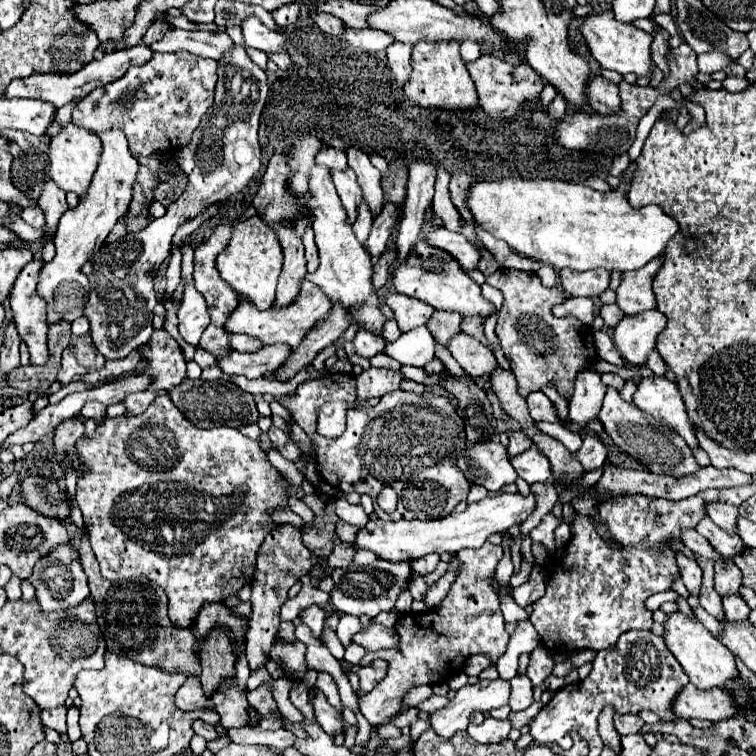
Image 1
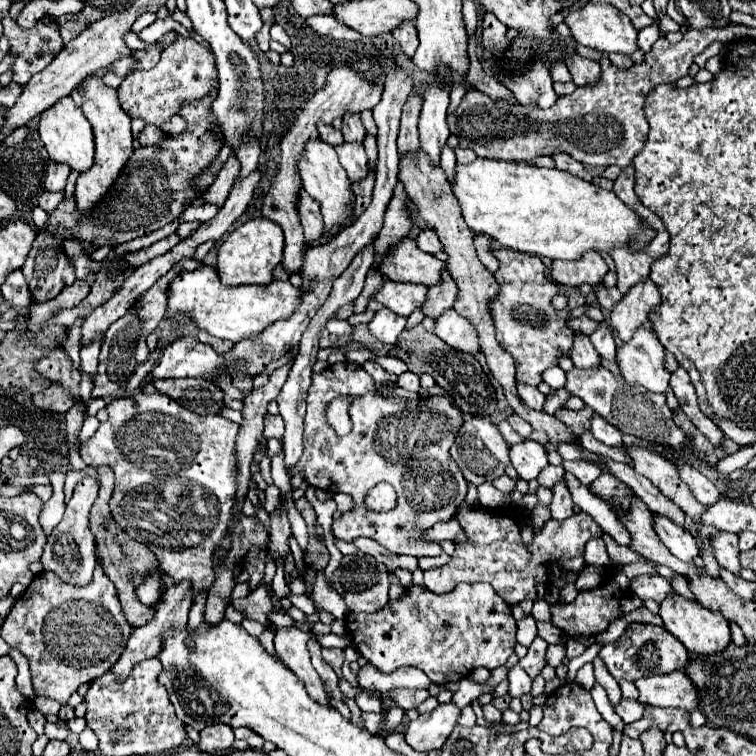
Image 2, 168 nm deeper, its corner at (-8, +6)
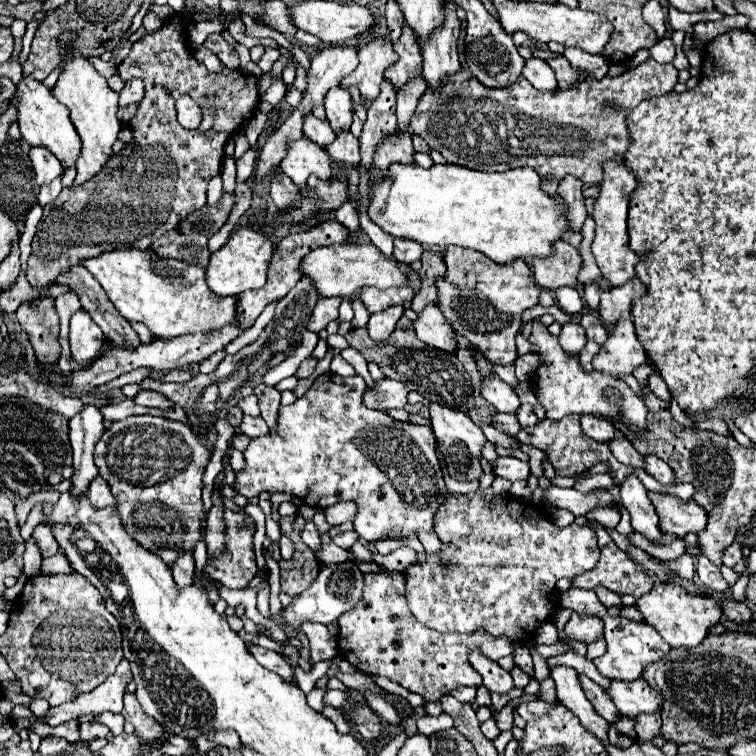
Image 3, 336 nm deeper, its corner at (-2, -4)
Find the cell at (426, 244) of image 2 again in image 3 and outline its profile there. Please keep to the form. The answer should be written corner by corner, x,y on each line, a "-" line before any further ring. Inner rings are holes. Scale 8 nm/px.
395,240
393,258
397,258
399,262
413,264
413,262
421,260
421,252
423,252
423,246
417,244
415,240

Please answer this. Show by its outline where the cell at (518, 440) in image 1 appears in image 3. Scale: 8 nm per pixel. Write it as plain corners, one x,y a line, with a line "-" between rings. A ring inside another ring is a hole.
495,414
493,416
493,426
509,436
517,436
517,432
521,430
519,420
515,414

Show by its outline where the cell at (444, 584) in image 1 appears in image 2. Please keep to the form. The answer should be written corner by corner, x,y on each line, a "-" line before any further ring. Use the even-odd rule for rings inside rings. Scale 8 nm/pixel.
463,502
459,510
455,512
455,518
459,520
461,528
465,530
467,540
461,544
455,544
455,552
451,554
451,560
439,568
431,568
425,572
425,586
435,592
451,592
459,582
487,582
493,586
493,590
509,604
515,606
523,600
535,600
537,598
537,584
547,584
549,578
549,564
557,558
575,558
585,554
585,544
591,538
601,538
603,530
589,514
573,514
565,520
547,520
539,534
535,534
531,544
525,544
521,540
521,528
519,524
525,520
525,516
519,514
517,506
507,506
503,510
483,508
483,506
469,506

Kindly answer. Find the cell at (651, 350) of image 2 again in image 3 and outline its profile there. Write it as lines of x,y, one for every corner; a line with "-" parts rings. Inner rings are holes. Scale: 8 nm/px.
625,316
611,328
607,342
593,358
593,368
609,376
621,378
633,374
633,370
645,362
645,348
635,332
633,320

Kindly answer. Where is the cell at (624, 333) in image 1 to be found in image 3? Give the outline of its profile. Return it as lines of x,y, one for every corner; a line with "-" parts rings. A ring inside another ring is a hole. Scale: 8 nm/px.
637,277
621,288
611,288
609,292
605,292
601,296
601,310
599,310
605,326
613,328
613,324
617,324
621,316
627,316
631,312
633,300
641,298
646,292
645,285

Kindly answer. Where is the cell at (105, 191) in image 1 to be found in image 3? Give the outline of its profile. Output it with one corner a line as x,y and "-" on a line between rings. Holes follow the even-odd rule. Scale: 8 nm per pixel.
61,34
61,48
65,50
65,58
59,66
63,68
63,72
51,92
61,104
65,104
71,110
71,122
73,122
77,134
81,136
83,148
81,148
79,160
75,164
75,168
77,168
75,184
85,184
85,180
91,180
93,176
97,176
97,172
101,172
101,168
113,156
113,144
121,130
121,122
117,120
119,94
115,94
107,86
107,80
87,62
87,58
73,54
73,50
69,46
71,38
73,38
73,34

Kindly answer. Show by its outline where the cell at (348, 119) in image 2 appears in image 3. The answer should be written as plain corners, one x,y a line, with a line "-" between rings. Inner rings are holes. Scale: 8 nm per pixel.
337,86
325,96
325,112
333,132
349,130
353,122
353,100
349,90

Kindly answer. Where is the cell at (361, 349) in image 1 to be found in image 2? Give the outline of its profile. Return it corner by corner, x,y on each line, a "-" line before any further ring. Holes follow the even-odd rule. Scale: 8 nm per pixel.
381,308
379,312
375,312
373,320
367,326
369,326
371,334
375,334
379,340
393,344
405,328
405,318
387,308

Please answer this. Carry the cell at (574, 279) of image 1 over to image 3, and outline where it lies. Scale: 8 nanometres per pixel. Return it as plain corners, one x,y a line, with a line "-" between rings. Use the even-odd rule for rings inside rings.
559,240
551,258
533,260
533,276
541,288
559,290
563,286
577,286
577,274
581,266
581,254
569,242

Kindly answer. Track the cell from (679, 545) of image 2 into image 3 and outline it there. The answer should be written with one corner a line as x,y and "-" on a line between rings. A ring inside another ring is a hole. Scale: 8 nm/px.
629,476
621,484
621,502
631,516
631,526
635,532
643,534
653,544
671,544
675,540
673,536
661,534
661,528
657,528
657,512
653,512
647,490
635,476

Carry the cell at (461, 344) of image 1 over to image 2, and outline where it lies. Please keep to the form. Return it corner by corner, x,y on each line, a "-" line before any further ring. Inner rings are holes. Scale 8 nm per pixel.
453,308
445,310
435,320
435,334
457,350
479,354
479,342
475,338
475,328
463,316
459,316

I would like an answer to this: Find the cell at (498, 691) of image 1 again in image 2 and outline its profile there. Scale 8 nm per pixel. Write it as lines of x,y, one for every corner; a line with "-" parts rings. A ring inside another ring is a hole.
441,704
435,712
431,714
421,714
415,722
409,722
407,732
405,732
405,742
417,750
427,754
429,750
439,750
451,730
457,724
459,718
459,708
455,704

